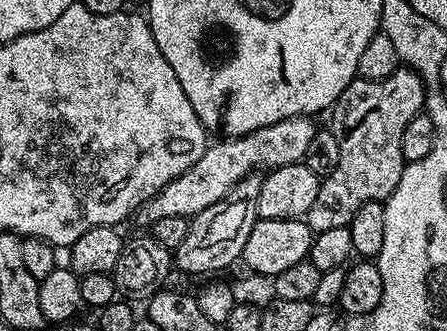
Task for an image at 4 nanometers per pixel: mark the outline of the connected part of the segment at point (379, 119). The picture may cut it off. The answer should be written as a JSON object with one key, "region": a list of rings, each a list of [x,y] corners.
{"region":[[[409,68],[394,70],[390,76],[384,76],[384,80],[357,77],[348,84],[348,88],[344,88],[344,92],[340,92],[337,102],[332,107],[333,129],[341,132],[338,140],[340,160],[336,160],[336,168],[332,168],[332,172],[321,179],[320,192],[316,192],[316,201],[312,203],[312,208],[308,208],[304,219],[314,234],[328,232],[328,228],[349,226],[352,216],[356,216],[356,208],[389,198],[396,184],[400,184],[402,170],[407,164],[400,152],[404,127],[407,126],[408,120],[412,120],[412,116],[423,113],[426,95],[422,77]]]}

